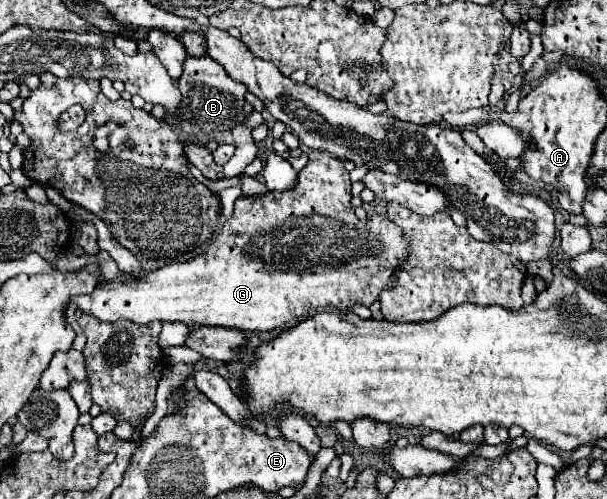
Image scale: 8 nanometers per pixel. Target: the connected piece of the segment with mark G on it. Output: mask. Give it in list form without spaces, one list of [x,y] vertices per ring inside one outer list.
[[[312,151],[308,155],[308,163],[306,167],[302,167],[302,171],[298,173],[298,181],[292,189],[288,191],[268,191],[266,195],[260,195],[260,197],[238,197],[236,199],[236,205],[234,205],[234,213],[232,213],[232,219],[224,223],[224,229],[222,233],[218,233],[210,247],[198,255],[196,259],[188,261],[188,263],[170,263],[166,267],[160,267],[160,269],[154,269],[154,271],[146,271],[142,275],[128,275],[128,273],[120,273],[120,277],[112,279],[112,281],[104,281],[102,277],[102,269],[100,265],[86,265],[82,267],[80,271],[86,271],[86,273],[92,273],[98,277],[98,285],[92,293],[88,295],[76,295],[72,297],[66,305],[76,305],[78,309],[82,309],[84,313],[100,319],[100,321],[106,321],[106,323],[112,323],[112,321],[118,321],[118,319],[128,319],[132,323],[150,323],[150,321],[172,321],[172,323],[184,323],[184,325],[220,325],[220,327],[230,327],[230,329],[238,329],[238,331],[272,331],[272,329],[282,329],[286,325],[292,325],[296,321],[300,321],[298,317],[304,317],[308,313],[316,313],[316,311],[348,311],[354,303],[362,303],[362,305],[372,305],[378,295],[380,295],[380,289],[392,285],[392,269],[396,265],[400,265],[404,259],[406,259],[406,241],[402,241],[402,229],[398,229],[398,225],[390,223],[388,221],[388,233],[372,233],[362,221],[356,219],[354,215],[354,209],[350,205],[350,177],[344,169],[344,163],[336,157],[332,157],[330,153],[324,153],[324,151]]]

